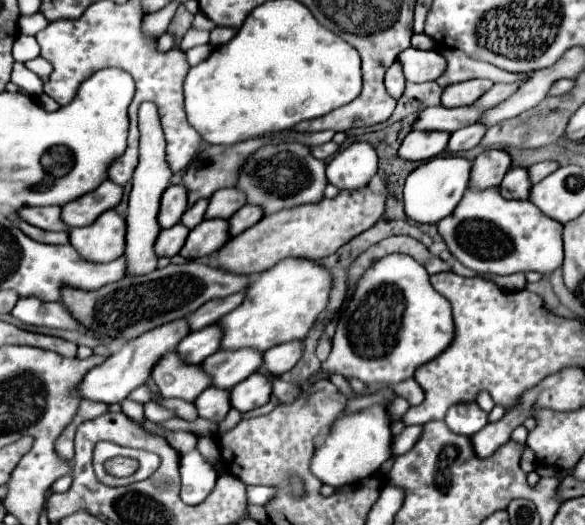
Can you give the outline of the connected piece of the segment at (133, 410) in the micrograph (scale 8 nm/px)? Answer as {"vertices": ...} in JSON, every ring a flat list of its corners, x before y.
{"vertices":[[125,399,121,405,123,405,123,413,125,415,129,415,135,423,143,425,143,419,145,419,145,415,143,415,143,403,137,403,133,399]]}

